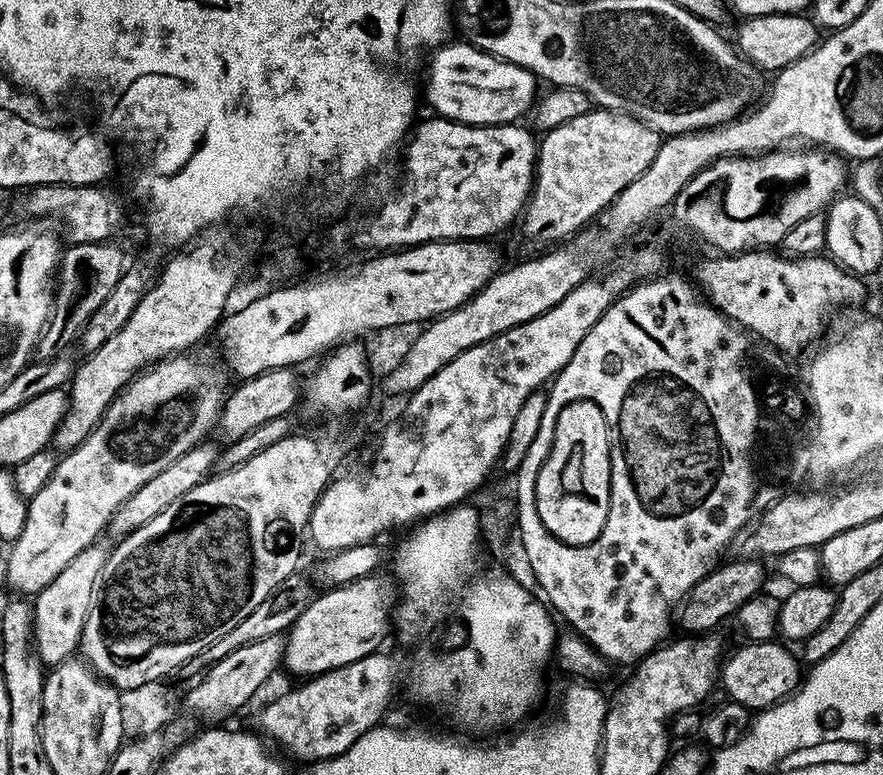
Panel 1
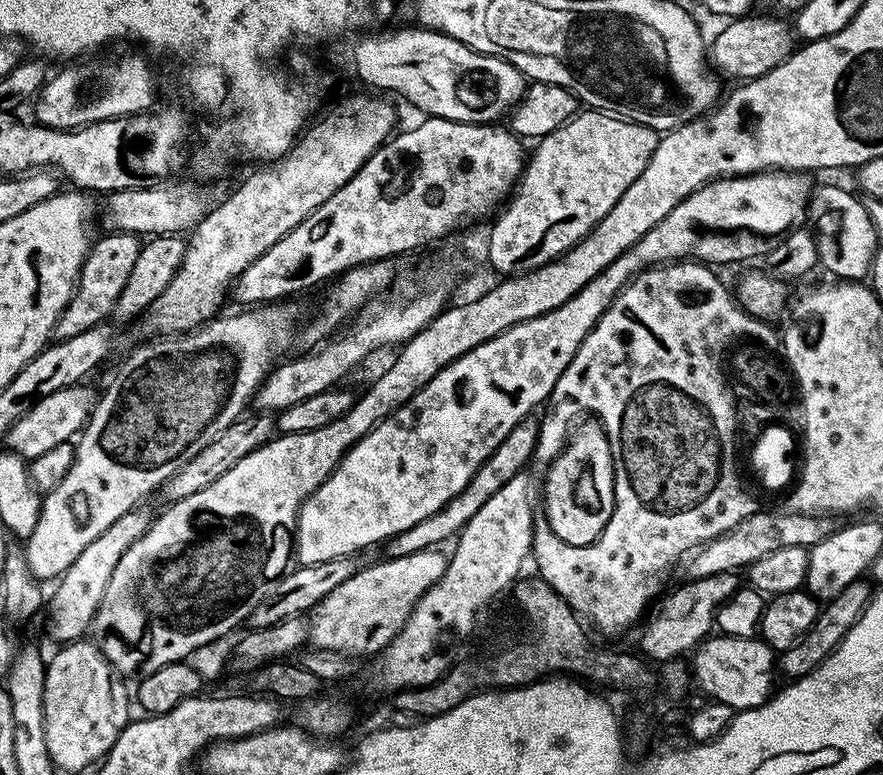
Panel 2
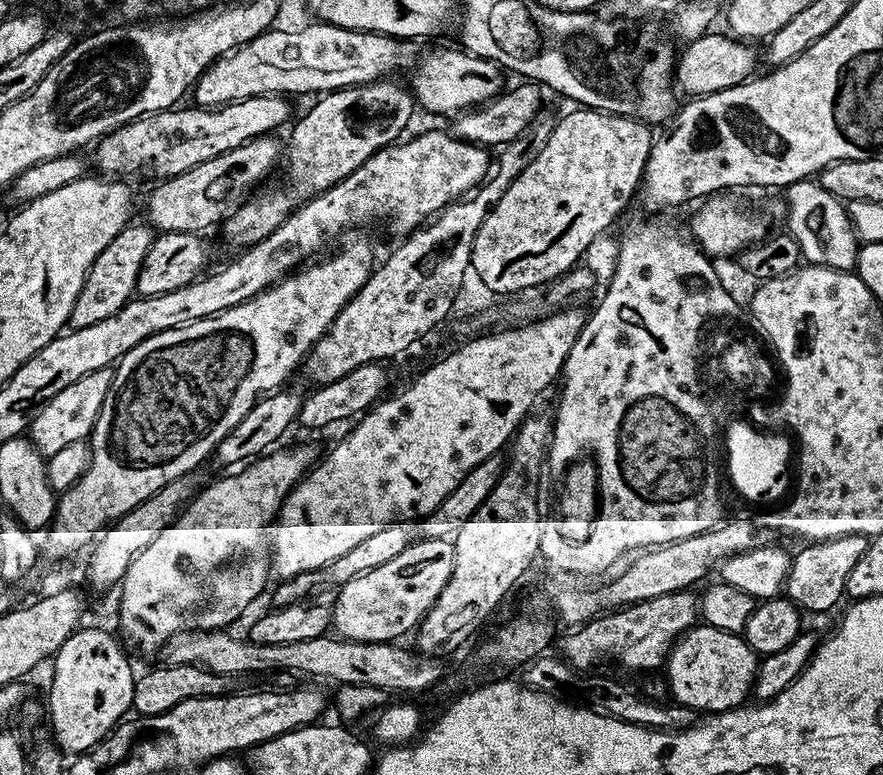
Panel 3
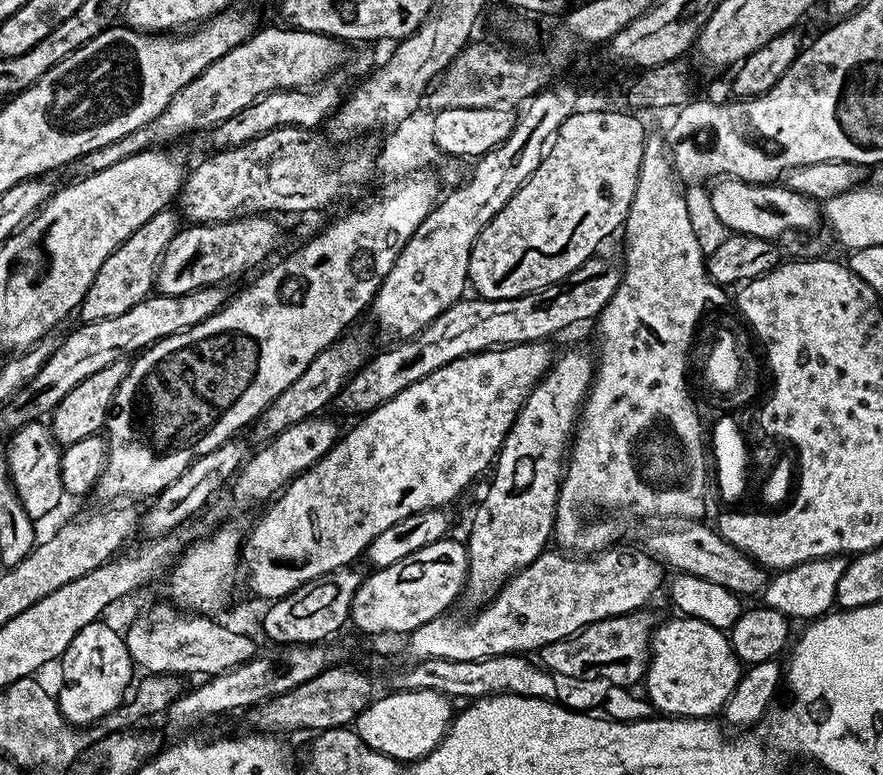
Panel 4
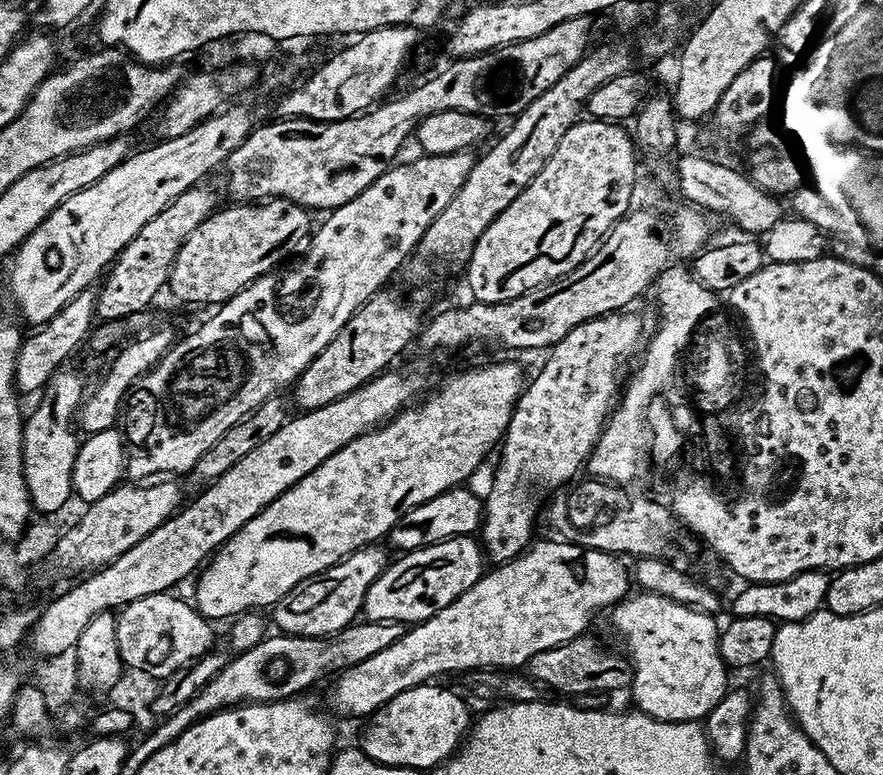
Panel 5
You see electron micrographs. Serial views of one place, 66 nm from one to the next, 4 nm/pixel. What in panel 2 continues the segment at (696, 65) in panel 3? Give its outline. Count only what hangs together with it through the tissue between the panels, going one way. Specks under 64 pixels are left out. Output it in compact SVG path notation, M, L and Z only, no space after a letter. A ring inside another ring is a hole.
M749 14L741 16L739 19L729 19L724 25L726 25L725 28L713 40L711 37L710 60L717 73L723 74L725 77L727 77L726 75L733 76L736 82L757 80L762 74L774 70L774 66L778 66L794 51L794 43L792 44L792 40L794 41L793 29L789 25L787 28L780 20L771 20L768 16Z

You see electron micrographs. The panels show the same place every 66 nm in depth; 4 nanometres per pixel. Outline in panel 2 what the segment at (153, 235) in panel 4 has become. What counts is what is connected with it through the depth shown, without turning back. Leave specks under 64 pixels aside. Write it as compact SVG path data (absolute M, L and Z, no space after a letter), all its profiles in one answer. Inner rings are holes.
M108 232L101 240L91 241L88 257L76 279L76 289L72 292L70 302L56 319L56 340L74 338L86 330L103 325L104 319L107 321L111 317L112 307L122 294L122 286L126 286L126 278L130 278L130 270L134 270L134 261L138 259L141 243L141 237L131 232Z

